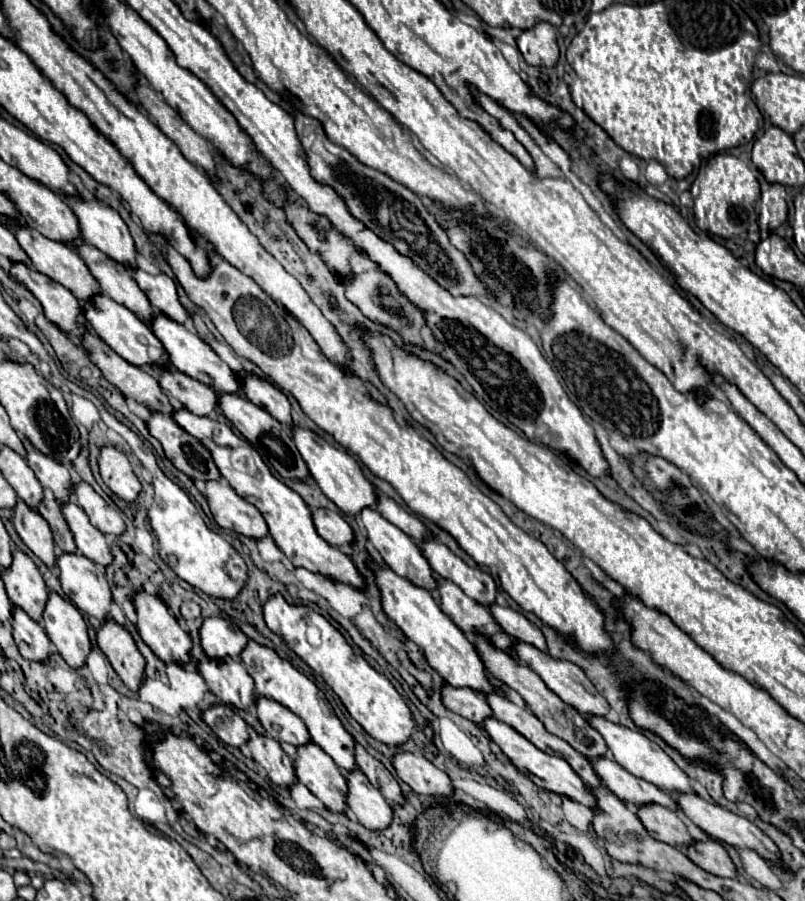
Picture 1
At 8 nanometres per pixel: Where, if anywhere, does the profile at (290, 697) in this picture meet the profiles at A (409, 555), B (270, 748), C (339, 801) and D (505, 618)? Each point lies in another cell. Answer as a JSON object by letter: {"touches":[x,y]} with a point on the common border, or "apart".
{"A":"apart","B":"apart","C":{"touches":[327,754]},"D":"apart"}

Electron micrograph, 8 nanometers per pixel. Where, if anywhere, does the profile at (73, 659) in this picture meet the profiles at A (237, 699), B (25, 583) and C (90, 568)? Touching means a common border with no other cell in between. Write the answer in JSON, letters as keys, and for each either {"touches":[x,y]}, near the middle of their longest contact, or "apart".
{"A":"apart","B":{"touches":[44,606]},"C":{"touches":[75,606]}}

